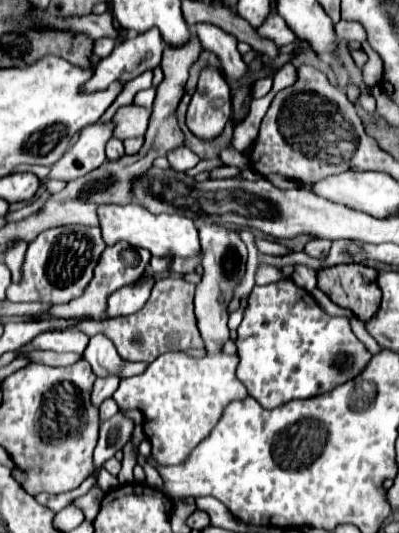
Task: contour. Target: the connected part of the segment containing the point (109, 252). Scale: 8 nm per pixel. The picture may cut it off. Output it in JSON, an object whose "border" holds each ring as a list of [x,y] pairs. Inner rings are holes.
{"border":[[[120,240],[118,244],[106,246],[106,250],[102,252],[100,262],[98,262],[98,266],[96,266],[96,270],[94,270],[94,278],[92,278],[92,282],[88,284],[88,288],[86,288],[86,292],[82,294],[82,298],[74,298],[74,300],[70,300],[70,302],[66,302],[66,304],[60,304],[60,306],[56,306],[56,308],[51,308],[48,313],[58,318],[75,318],[82,316],[82,314],[88,314],[88,316],[94,318],[94,320],[108,320],[108,316],[106,316],[106,300],[108,300],[108,296],[110,296],[112,292],[120,290],[122,286],[126,286],[126,284],[138,280],[138,278],[142,276],[144,268],[146,268],[148,260],[150,260],[150,252],[148,252],[148,250],[144,250],[144,248],[134,248],[134,246],[126,244],[124,240]]]}

